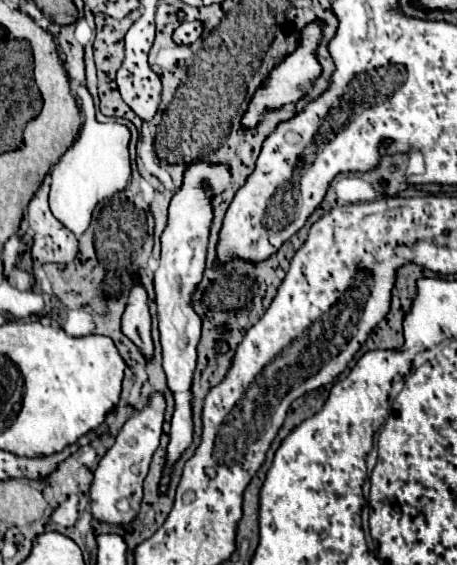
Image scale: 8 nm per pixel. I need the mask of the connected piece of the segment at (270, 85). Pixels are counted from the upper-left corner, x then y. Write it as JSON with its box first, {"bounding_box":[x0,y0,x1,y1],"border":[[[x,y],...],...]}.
{"bounding_box":[241,18,325,130],"border":[[[317,18],[317,20],[313,20],[313,22],[309,22],[309,24],[305,24],[301,28],[301,34],[297,38],[295,50],[289,52],[269,72],[269,76],[257,88],[257,94],[253,94],[253,98],[249,100],[249,106],[247,106],[247,110],[245,110],[243,118],[241,118],[241,128],[253,130],[253,128],[257,128],[261,124],[265,112],[269,112],[269,110],[281,110],[287,104],[297,104],[305,96],[303,86],[313,86],[313,82],[321,76],[321,64],[317,60],[317,48],[319,48],[319,42],[323,38],[323,26],[325,26],[325,22]]]}

